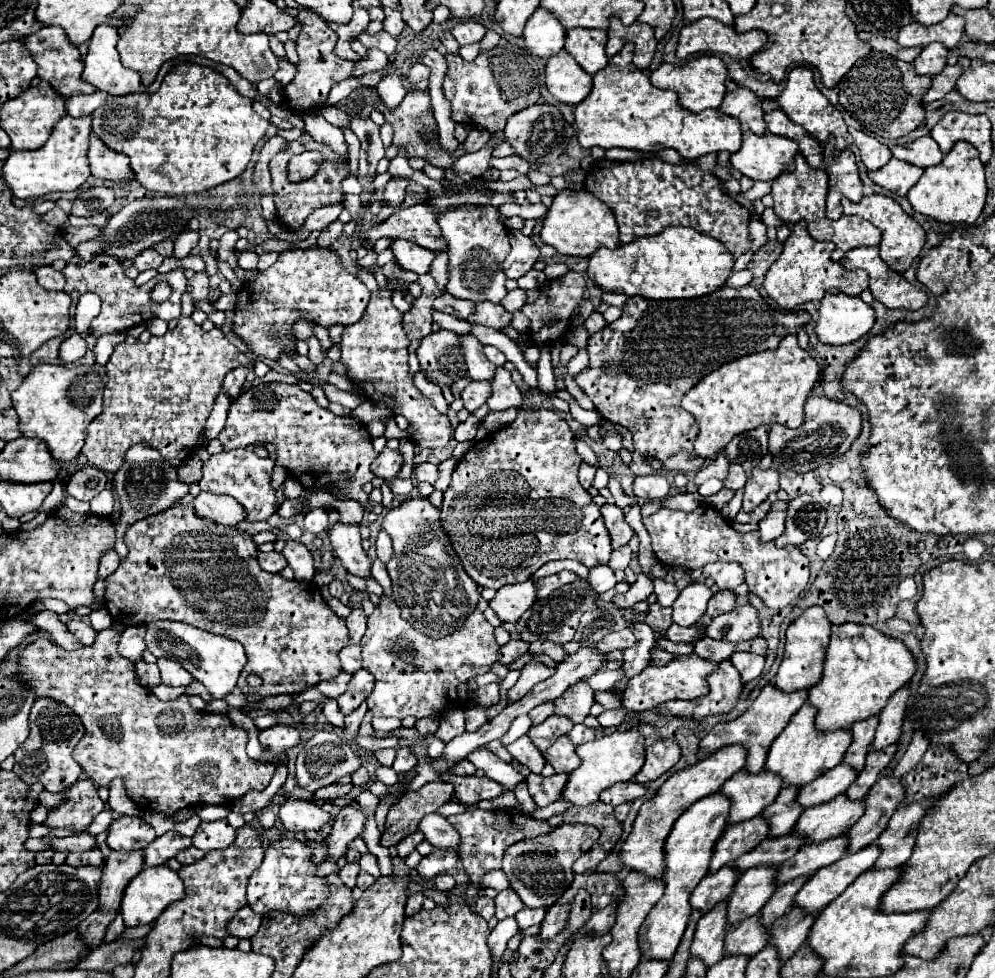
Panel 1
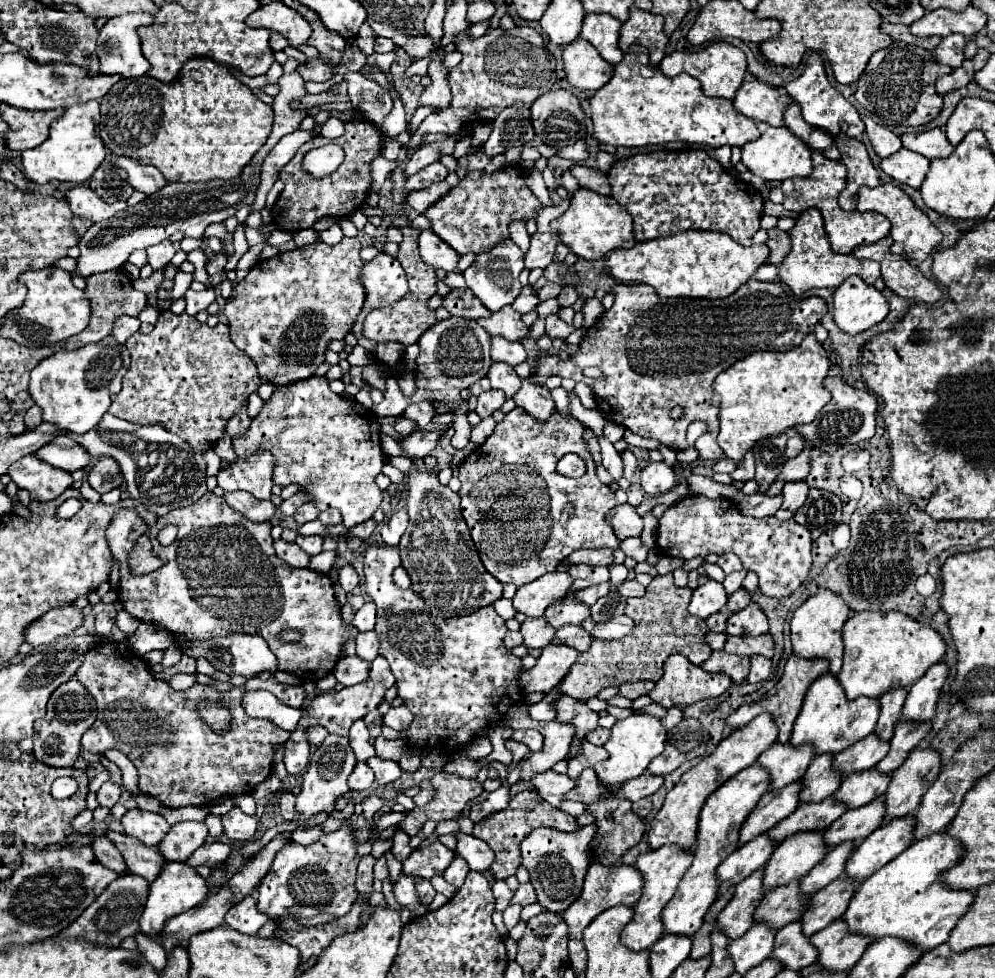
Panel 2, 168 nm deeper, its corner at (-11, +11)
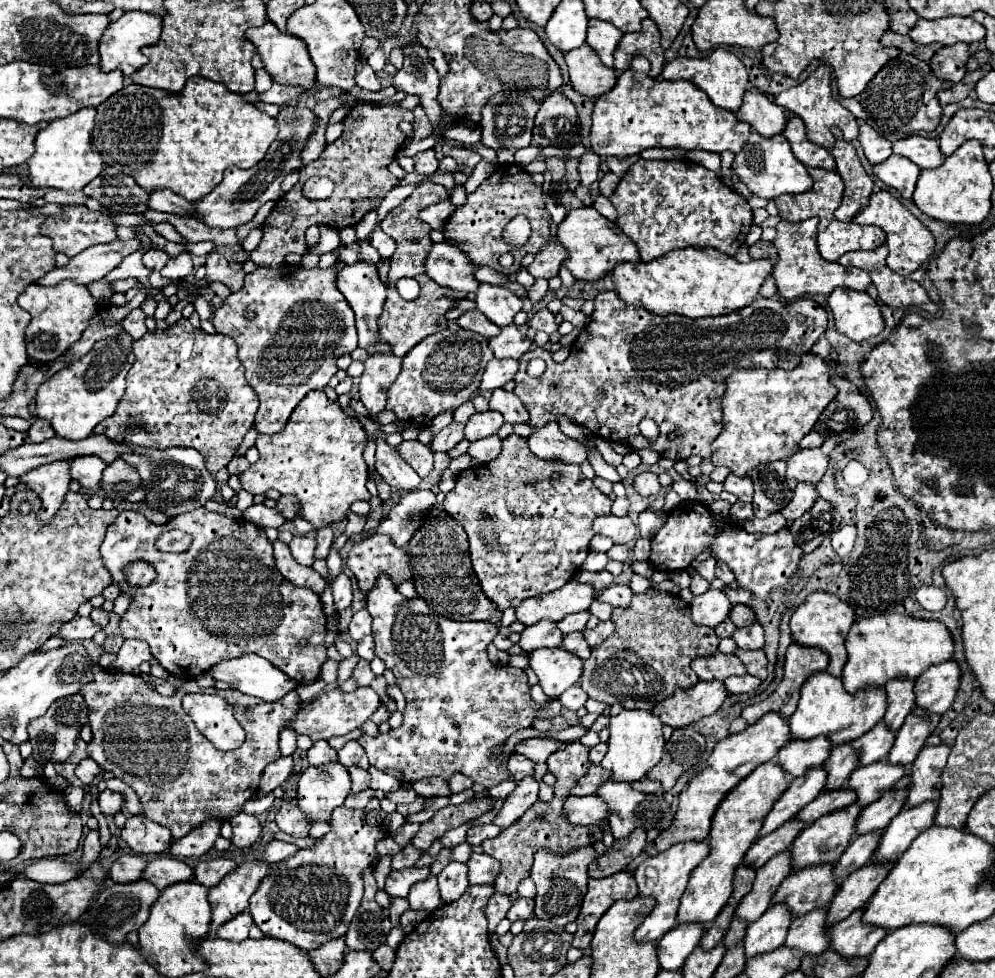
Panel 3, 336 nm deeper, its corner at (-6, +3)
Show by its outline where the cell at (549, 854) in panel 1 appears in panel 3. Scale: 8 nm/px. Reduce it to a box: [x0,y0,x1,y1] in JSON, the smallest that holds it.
[530,845,598,927]

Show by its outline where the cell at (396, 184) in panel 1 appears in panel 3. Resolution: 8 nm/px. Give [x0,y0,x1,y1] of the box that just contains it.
[414,149,438,175]

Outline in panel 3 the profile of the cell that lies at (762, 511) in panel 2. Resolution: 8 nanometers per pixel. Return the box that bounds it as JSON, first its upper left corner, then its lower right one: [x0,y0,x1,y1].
[744,513,786,535]

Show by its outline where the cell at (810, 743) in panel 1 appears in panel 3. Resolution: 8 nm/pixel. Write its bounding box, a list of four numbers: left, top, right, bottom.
[790,673,884,745]

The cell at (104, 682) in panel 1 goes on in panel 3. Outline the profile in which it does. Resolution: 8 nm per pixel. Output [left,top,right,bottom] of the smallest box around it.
[82,665,302,837]

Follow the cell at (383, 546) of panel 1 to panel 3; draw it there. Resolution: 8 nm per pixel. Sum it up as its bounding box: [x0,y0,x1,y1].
[378,489,436,547]

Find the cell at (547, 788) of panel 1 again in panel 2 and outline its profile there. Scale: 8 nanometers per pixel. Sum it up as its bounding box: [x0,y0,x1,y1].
[567,769,615,805]

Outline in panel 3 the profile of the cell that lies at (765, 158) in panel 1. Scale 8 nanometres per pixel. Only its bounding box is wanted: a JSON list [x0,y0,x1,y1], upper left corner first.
[734,131,812,199]

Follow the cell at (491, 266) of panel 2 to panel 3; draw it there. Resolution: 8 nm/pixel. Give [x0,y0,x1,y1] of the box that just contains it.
[476,283,522,327]

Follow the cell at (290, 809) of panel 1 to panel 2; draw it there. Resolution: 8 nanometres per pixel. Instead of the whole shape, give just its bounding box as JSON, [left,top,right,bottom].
[279,793,297,821]

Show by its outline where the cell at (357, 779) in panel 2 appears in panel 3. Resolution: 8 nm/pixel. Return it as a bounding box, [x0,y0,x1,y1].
[350,767,370,793]

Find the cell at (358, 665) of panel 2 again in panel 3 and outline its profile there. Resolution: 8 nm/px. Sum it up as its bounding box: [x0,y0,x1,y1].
[352,659,376,687]

